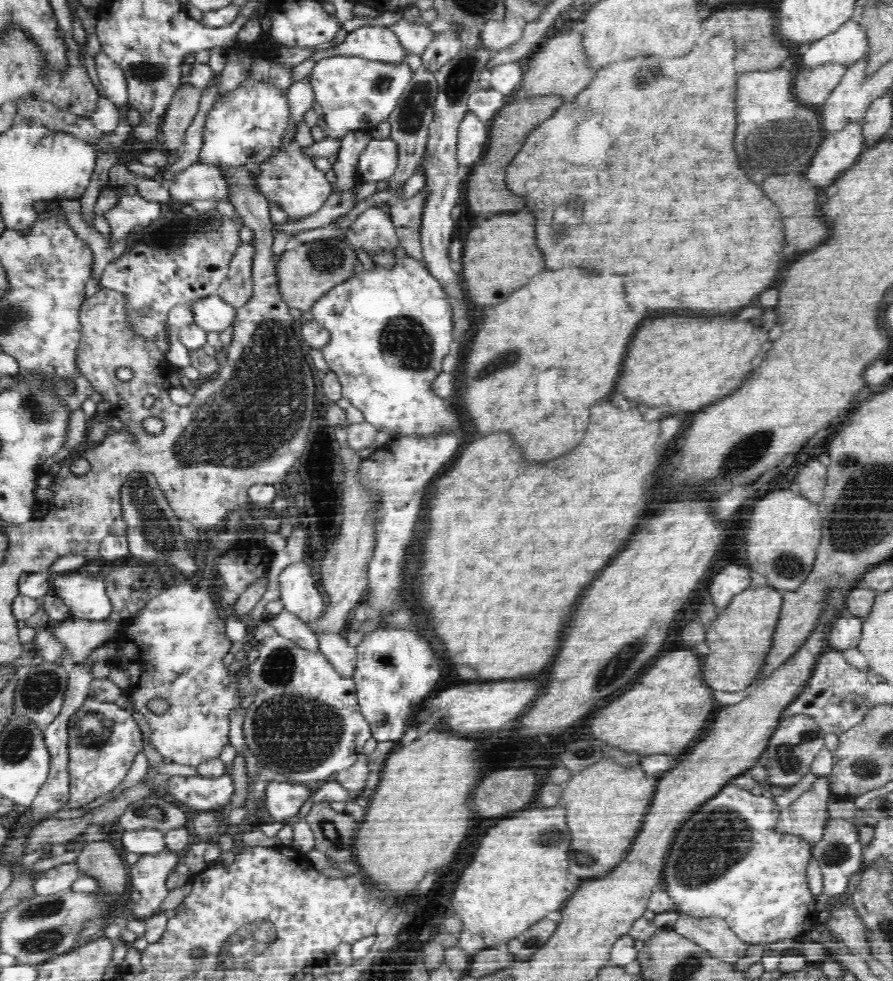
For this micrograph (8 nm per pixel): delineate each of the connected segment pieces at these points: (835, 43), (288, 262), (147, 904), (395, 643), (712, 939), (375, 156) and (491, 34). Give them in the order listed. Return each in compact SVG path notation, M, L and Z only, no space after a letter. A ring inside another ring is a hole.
M859 19L847 20L838 30L827 34L802 49L801 58L804 69L811 69L827 62L846 65L868 55L869 44L866 29Z
M329 238L326 242L314 241L301 244L294 250L285 251L278 260L278 290L284 302L296 312L310 311L314 303L325 296L330 289L348 281L360 267L356 252L339 238Z
M164 850L158 854L140 855L138 862L132 864L132 888L134 886L142 895L140 901L132 906L134 918L145 919L161 912L160 905L169 894L166 880L177 868L180 855Z
M380 628L368 634L357 646L357 665L353 675L355 693L363 717L371 724L371 735L379 742L398 740L404 732L408 732L408 722L424 698L436 688L442 672L440 672L440 658L434 654L430 642L422 638L416 630L402 630L402 628Z
M680 914L672 930L708 950L714 958L736 963L748 948L720 917L694 918Z
M389 137L371 139L370 144L360 153L358 174L366 182L383 182L390 178L398 166L398 147Z
M506 10L502 20L488 21L479 34L480 45L486 49L502 51L513 46L524 34L524 28L520 27L520 18L514 16L510 10Z

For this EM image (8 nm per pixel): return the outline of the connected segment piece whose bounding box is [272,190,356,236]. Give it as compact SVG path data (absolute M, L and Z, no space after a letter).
M333 190L331 196L326 200L325 206L317 210L316 213L310 214L309 217L300 218L297 221L288 220L279 224L278 228L273 227L272 230L274 234L284 231L294 236L306 230L331 224L339 216L348 214L354 206L356 205L353 190L344 190L344 192Z

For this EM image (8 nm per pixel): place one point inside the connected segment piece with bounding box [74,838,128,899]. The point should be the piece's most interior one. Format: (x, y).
(99, 859)

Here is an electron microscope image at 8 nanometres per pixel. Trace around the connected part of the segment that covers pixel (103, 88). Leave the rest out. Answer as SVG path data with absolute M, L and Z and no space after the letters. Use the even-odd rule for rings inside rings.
M100 51L93 60L93 69L100 91L118 107L127 107L127 80L118 64Z

